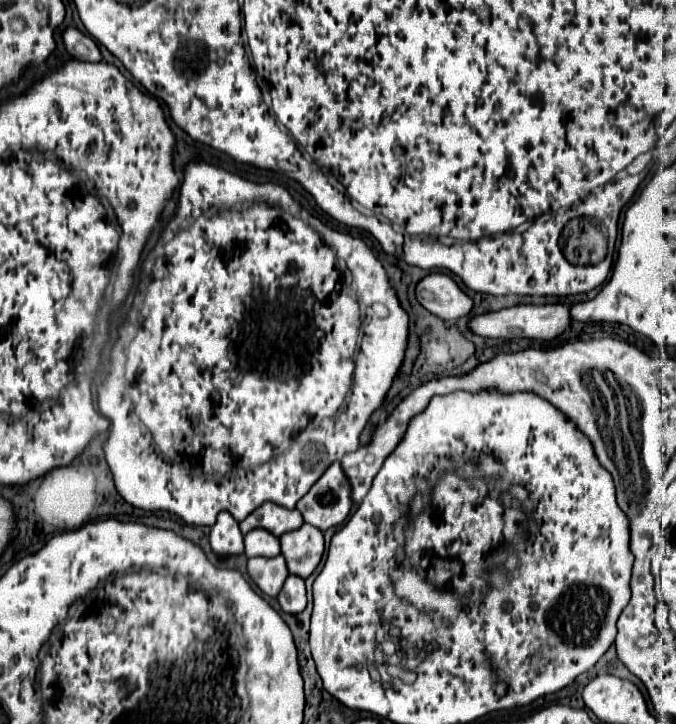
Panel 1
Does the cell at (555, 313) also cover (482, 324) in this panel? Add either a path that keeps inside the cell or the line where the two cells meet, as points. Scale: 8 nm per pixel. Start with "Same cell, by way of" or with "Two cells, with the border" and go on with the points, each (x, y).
Same cell, by way of (519, 315)

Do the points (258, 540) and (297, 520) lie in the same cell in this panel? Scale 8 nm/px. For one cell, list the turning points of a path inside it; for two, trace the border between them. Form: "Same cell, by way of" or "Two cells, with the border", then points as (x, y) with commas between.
Two cells, with the border (244, 536), (247, 533), (253, 532), (255, 529), (259, 528), (264, 529), (266, 532), (272, 533), (273, 535), (275, 535), (275, 537), (279, 538)

